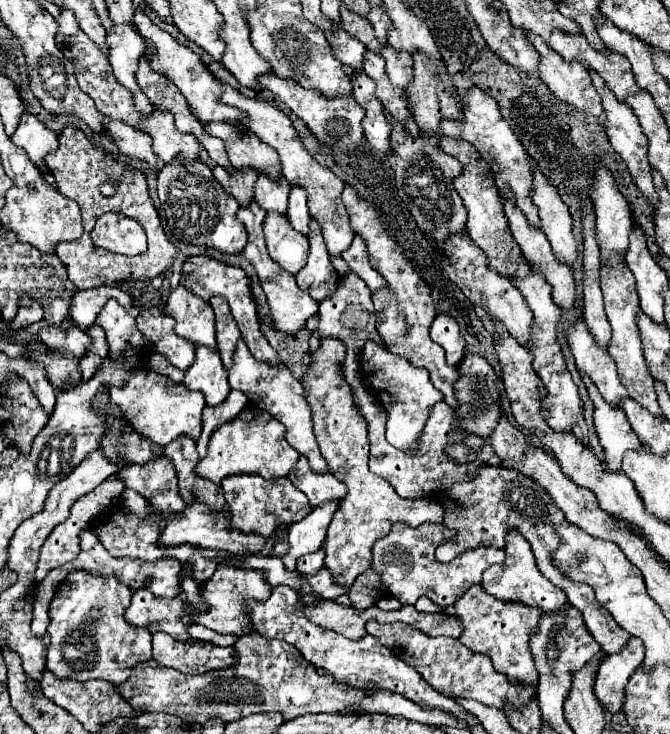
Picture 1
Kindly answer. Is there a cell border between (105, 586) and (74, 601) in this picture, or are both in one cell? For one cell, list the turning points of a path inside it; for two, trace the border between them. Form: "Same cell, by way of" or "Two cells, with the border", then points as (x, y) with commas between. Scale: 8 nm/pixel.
Same cell, by way of (89, 595)

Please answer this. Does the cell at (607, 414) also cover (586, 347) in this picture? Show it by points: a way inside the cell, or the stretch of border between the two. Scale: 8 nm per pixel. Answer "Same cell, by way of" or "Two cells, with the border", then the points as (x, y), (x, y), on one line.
Two cells, with the border (580, 373), (587, 375), (593, 381), (593, 384), (597, 385), (601, 396), (607, 402), (619, 407)

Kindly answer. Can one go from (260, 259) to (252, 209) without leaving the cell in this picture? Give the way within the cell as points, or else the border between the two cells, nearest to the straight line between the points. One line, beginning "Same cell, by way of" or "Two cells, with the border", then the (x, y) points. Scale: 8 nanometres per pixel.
Same cell, by way of (262, 257), (257, 232), (259, 216)

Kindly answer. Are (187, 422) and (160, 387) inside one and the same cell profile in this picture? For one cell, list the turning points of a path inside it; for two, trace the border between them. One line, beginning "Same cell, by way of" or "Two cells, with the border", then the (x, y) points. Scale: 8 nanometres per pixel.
Same cell, by way of (168, 405)

